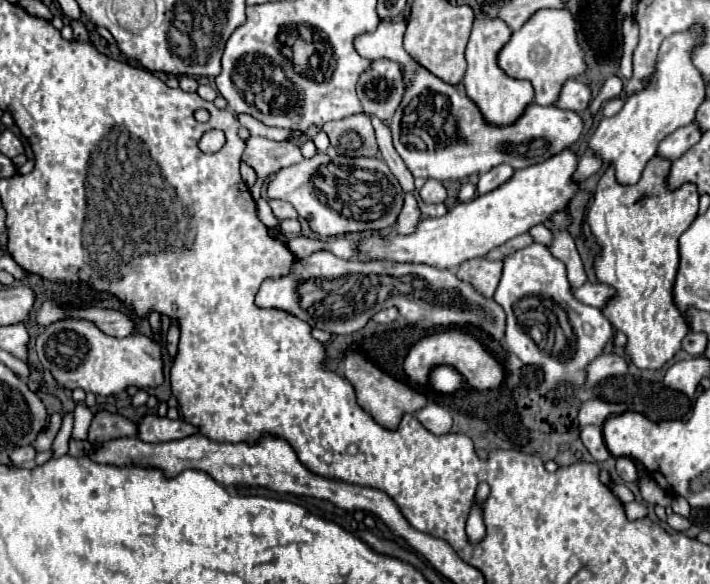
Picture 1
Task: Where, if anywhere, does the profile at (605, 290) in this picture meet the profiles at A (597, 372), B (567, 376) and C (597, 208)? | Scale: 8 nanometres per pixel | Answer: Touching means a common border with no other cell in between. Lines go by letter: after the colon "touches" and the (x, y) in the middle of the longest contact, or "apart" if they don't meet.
A: apart
B: touches (584, 302)
C: touches (612, 296)

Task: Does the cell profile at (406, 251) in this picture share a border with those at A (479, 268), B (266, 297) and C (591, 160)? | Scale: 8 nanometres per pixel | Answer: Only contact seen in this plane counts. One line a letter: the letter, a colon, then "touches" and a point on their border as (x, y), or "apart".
A: touches (468, 260)
B: touches (407, 262)
C: touches (575, 171)

